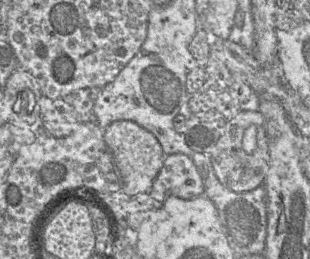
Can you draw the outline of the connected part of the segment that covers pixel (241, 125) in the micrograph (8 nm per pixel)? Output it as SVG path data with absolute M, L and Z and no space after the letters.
M240 110L234 118L228 120L210 158L216 176L228 189L234 192L249 192L264 185L270 167L270 138L262 113Z

